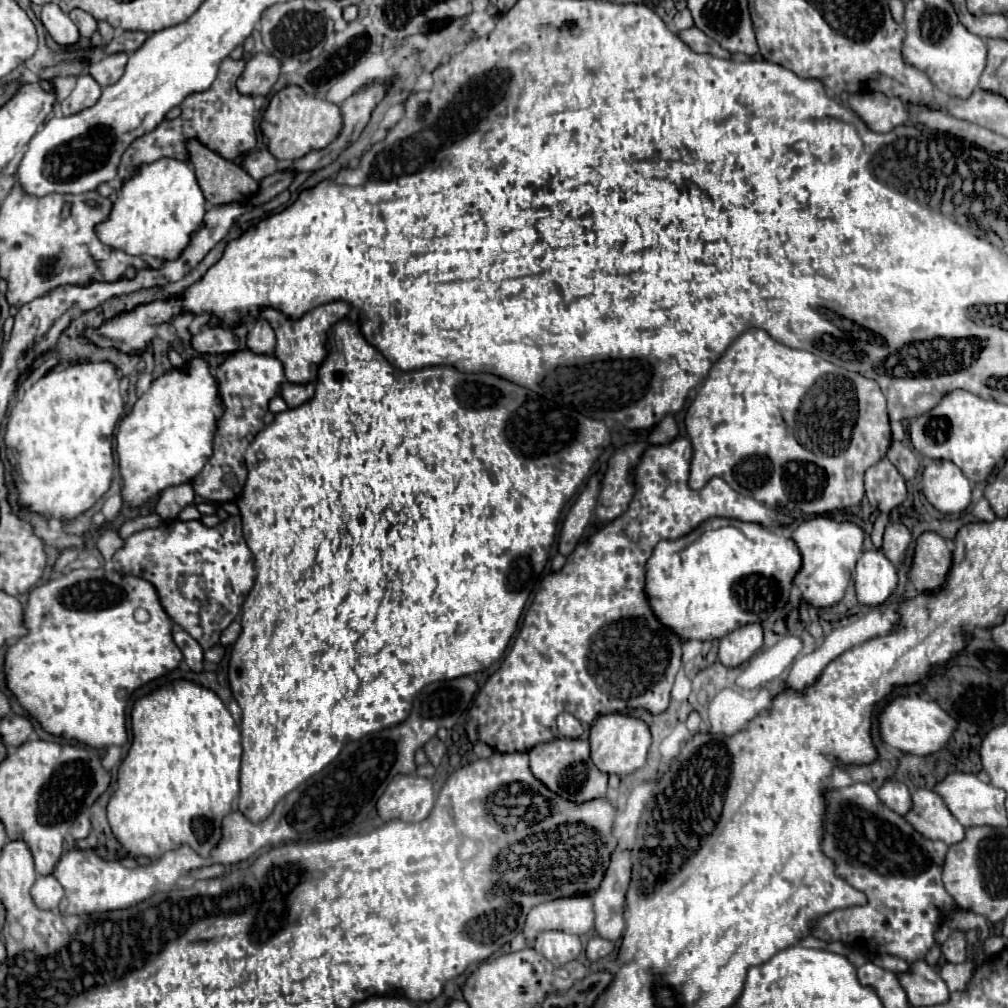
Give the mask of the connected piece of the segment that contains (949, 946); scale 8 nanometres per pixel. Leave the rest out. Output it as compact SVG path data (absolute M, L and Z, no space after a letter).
M953 932L949 940L941 946L943 958L951 964L963 964L967 960L967 942L961 932Z

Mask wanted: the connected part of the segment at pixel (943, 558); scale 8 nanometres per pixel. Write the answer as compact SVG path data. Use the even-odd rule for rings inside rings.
M923 532L917 538L909 582L919 592L939 590L951 568L951 544L937 532Z

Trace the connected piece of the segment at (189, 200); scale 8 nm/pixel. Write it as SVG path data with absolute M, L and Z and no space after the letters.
M161 158L143 164L139 174L123 184L109 218L97 226L97 236L103 244L131 256L175 260L189 246L191 234L201 226L205 212L205 198L193 166L175 158Z

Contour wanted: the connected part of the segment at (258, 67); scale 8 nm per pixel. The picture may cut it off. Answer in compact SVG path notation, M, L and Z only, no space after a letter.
M257 52L247 60L243 74L239 76L237 90L251 96L267 96L277 82L281 72L281 62L265 52Z

